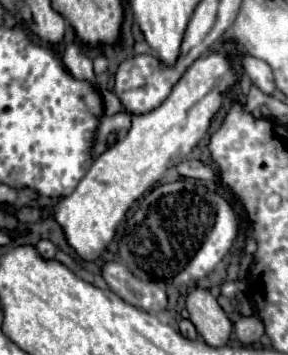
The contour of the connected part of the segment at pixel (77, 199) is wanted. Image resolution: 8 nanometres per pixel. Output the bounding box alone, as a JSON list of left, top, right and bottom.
[53,43,237,259]

